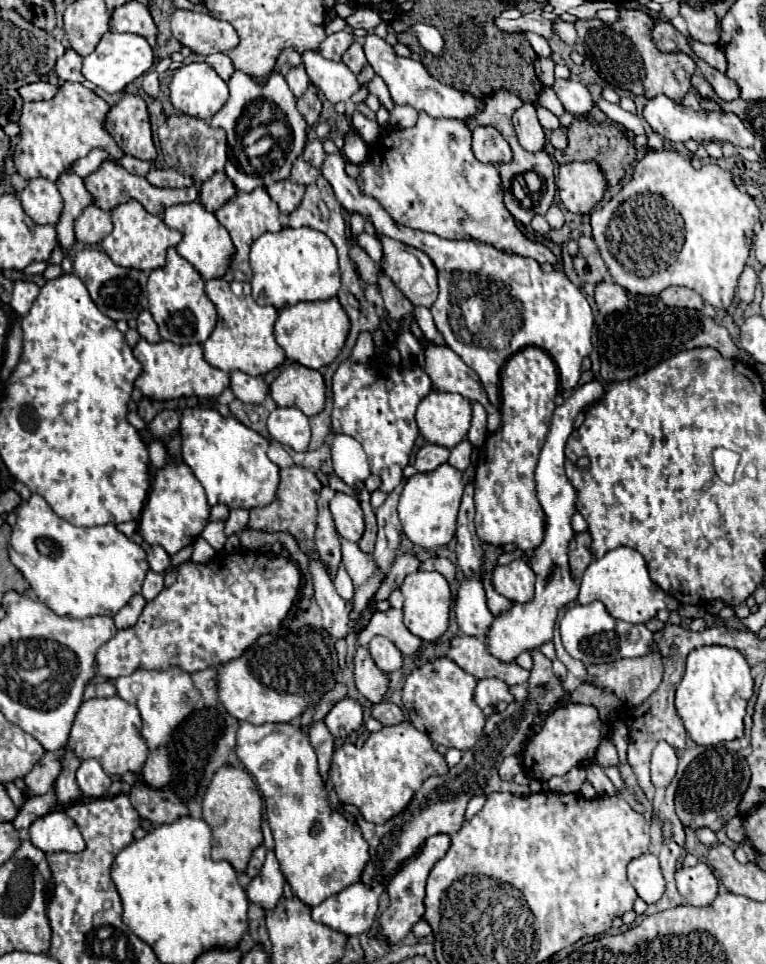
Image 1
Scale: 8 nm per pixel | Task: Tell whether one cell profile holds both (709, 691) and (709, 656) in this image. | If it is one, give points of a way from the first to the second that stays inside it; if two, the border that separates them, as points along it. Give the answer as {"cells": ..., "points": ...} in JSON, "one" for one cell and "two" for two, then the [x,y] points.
{"cells":"one","points":[[706,674]]}

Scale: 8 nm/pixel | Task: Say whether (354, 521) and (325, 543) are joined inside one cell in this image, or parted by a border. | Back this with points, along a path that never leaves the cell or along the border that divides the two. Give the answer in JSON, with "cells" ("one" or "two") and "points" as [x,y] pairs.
{"cells":"two","points":[[337,493],[333,496],[333,499],[330,501],[329,508],[332,517],[334,518],[337,534],[340,534],[341,538]]}

